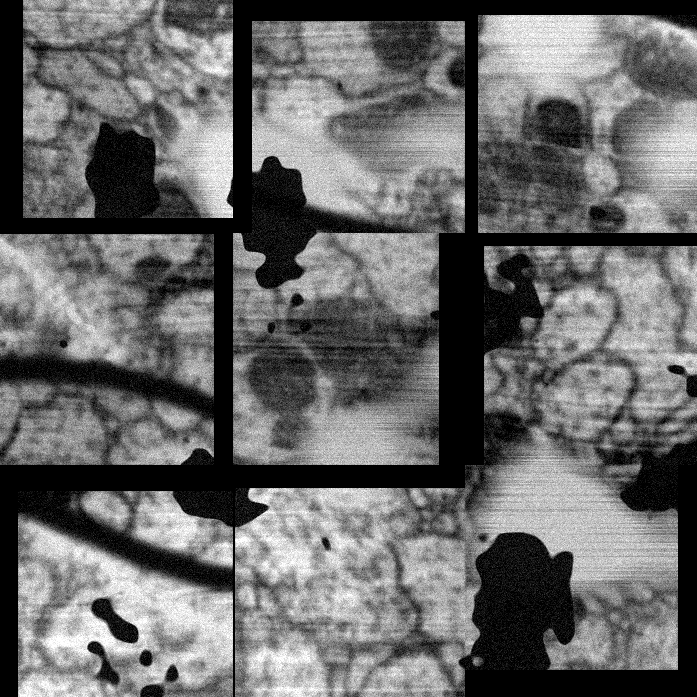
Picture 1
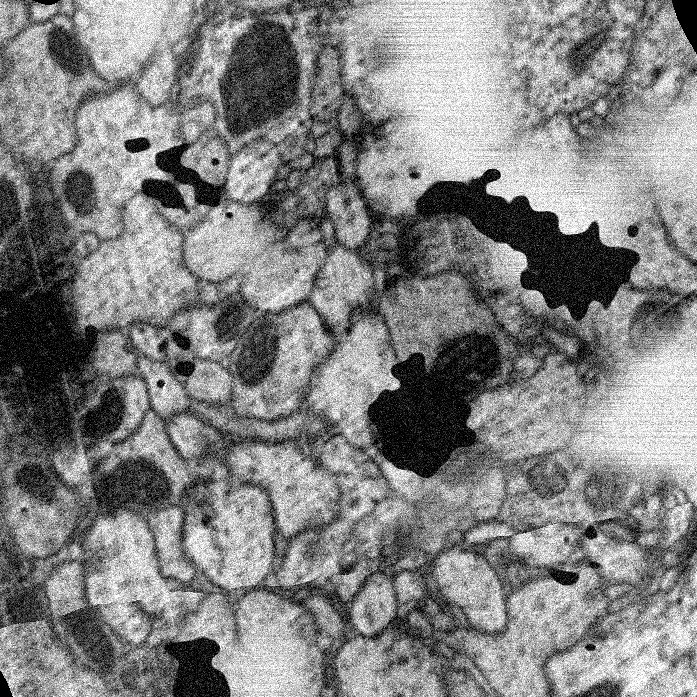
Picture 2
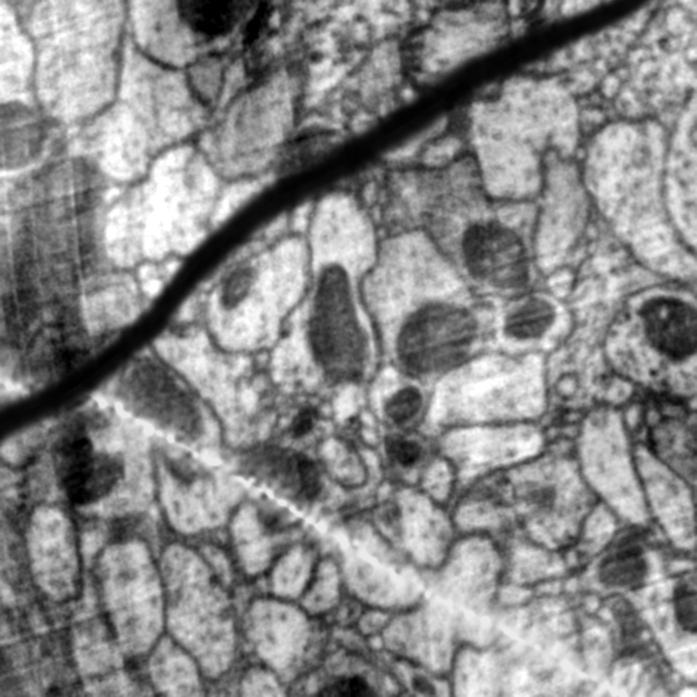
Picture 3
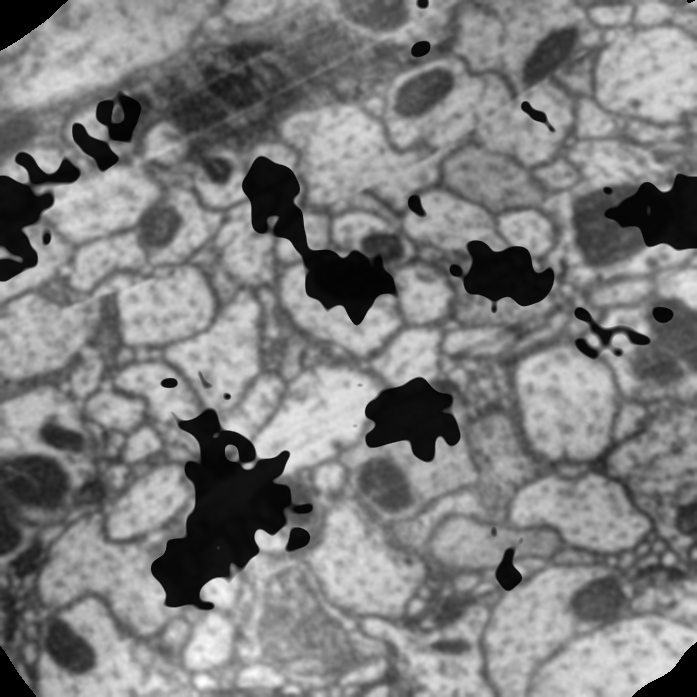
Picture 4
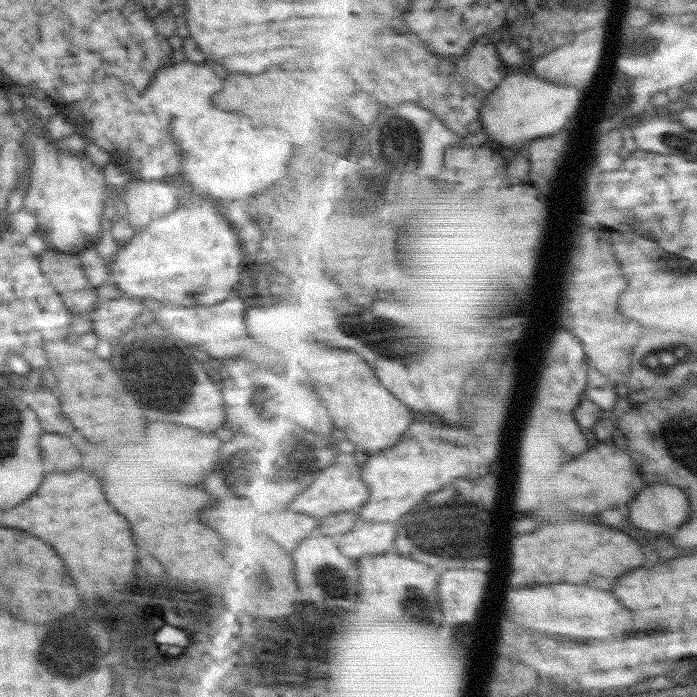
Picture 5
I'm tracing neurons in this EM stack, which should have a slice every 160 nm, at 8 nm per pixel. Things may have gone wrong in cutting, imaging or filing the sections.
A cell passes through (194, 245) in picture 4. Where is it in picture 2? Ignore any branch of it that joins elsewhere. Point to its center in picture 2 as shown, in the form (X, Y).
(145, 473)

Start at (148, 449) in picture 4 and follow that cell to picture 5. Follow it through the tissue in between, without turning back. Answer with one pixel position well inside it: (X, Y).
(560, 427)

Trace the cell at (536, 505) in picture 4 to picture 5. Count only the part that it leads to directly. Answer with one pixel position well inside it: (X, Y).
(228, 155)

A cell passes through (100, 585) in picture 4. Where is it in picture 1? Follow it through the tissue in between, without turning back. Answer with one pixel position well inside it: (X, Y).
(648, 322)

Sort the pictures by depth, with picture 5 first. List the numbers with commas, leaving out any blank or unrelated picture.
5, 3, 1, 2, 4

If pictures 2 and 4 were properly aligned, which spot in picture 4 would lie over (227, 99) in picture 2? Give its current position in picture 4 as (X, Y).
(592, 186)

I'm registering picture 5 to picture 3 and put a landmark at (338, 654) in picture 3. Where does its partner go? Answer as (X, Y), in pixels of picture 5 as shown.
(632, 423)

